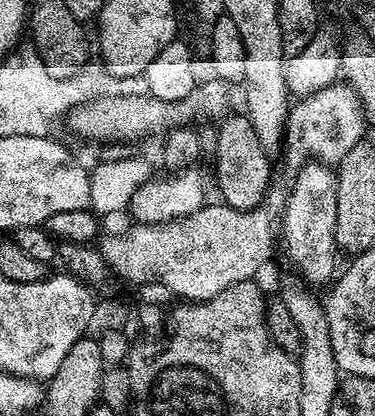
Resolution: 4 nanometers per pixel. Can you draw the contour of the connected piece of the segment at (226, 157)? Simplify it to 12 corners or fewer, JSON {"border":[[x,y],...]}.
{"border":[[248,115],[215,132],[220,199],[266,203],[273,174]]}

